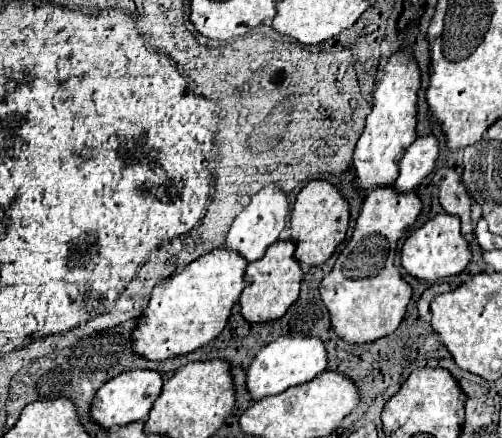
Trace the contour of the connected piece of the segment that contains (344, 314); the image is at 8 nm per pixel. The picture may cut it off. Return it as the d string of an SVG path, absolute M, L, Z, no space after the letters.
M377 186L367 192L353 238L339 254L333 270L323 278L319 292L331 314L333 330L347 342L371 342L391 334L405 316L413 288L395 266L397 242L415 224L423 210L419 194L399 192L395 186Z

